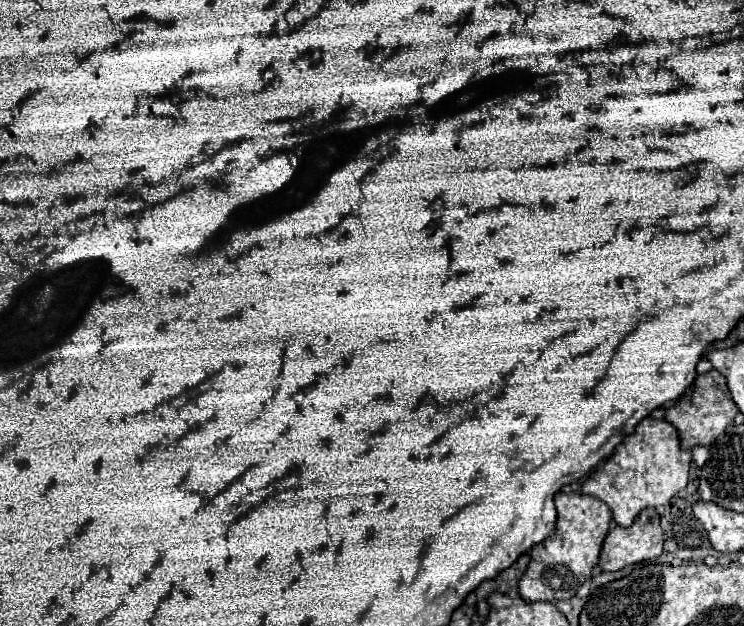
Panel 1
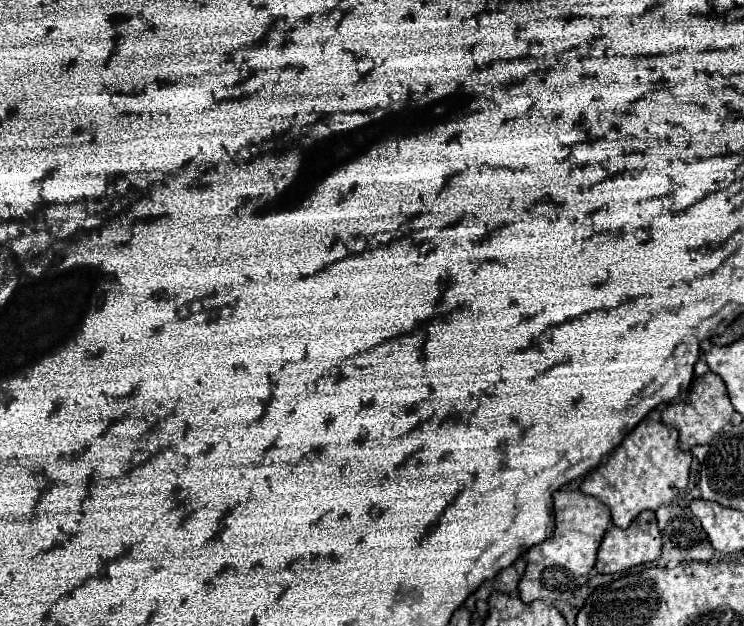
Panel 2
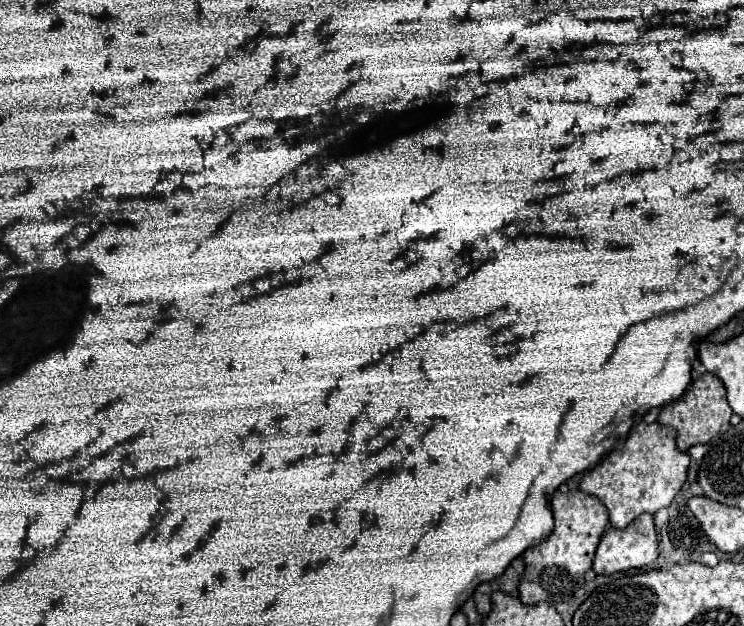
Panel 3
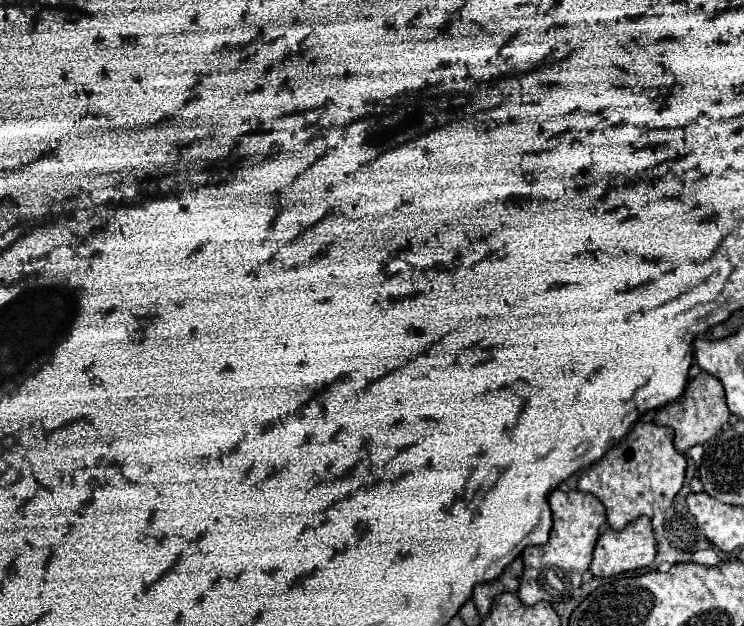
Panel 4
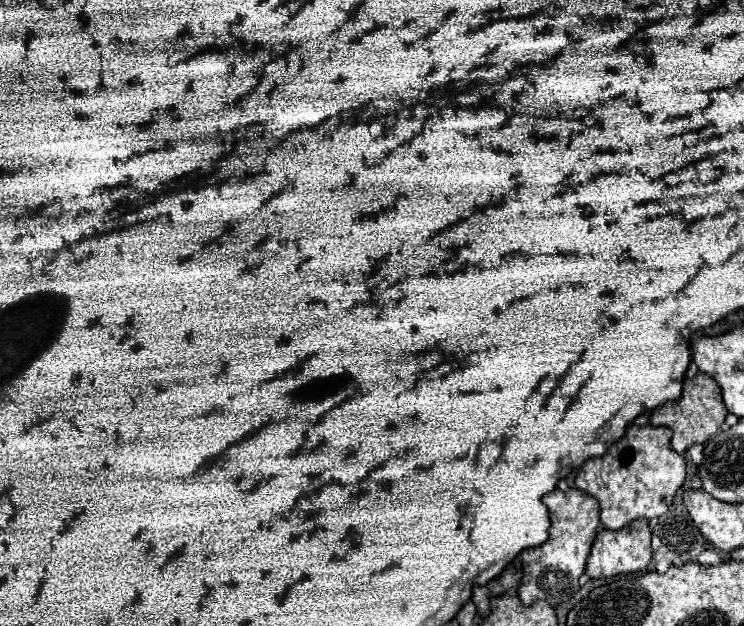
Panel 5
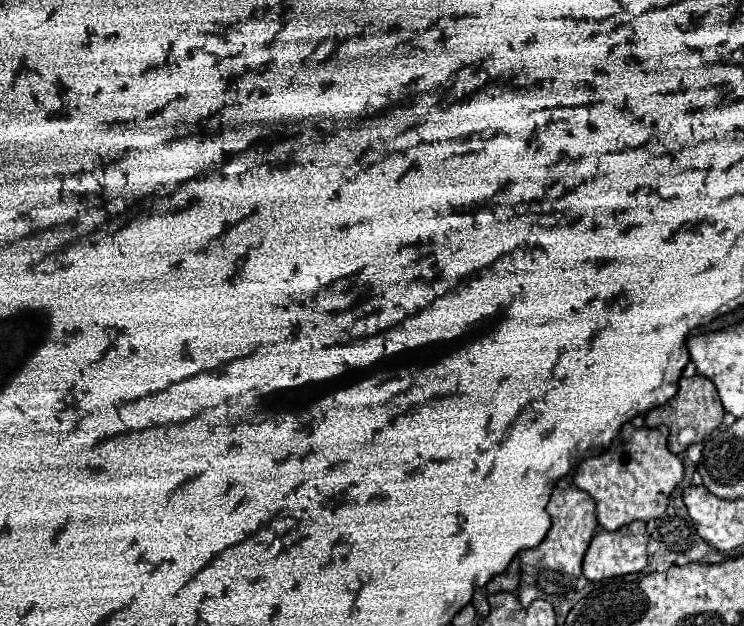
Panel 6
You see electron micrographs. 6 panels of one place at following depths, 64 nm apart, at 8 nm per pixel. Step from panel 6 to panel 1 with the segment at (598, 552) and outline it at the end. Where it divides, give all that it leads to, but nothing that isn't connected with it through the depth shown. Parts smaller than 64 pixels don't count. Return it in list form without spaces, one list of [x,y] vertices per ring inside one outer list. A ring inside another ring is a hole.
[[[646,508],[644,512],[640,512],[640,516],[636,516],[636,520],[632,522],[632,526],[628,528],[620,528],[620,526],[612,526],[606,540],[604,540],[604,546],[602,546],[602,552],[600,552],[600,570],[604,572],[616,572],[616,570],[622,570],[630,564],[638,564],[638,562],[648,562],[648,560],[654,560],[662,554],[662,544],[664,544],[664,538],[662,538],[662,528],[660,528],[660,520],[658,520],[658,514],[654,508]]]

